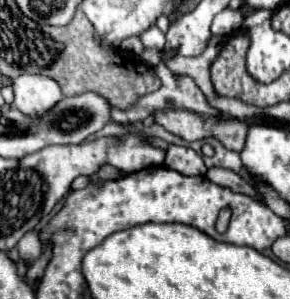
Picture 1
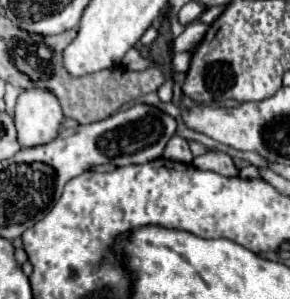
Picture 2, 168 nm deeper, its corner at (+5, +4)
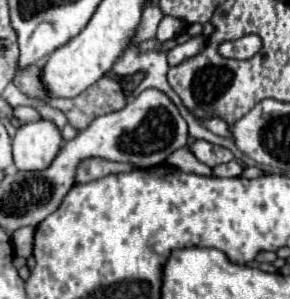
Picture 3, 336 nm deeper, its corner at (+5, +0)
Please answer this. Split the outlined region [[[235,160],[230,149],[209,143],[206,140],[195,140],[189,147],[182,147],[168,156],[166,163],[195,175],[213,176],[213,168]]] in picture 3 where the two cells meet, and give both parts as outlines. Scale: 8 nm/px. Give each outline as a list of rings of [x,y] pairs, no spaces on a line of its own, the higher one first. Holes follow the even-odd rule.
[[[195,140],[188,148],[198,161],[205,163],[210,168],[235,160],[230,149],[209,143],[206,140]]]
[[[182,147],[172,155],[168,156],[166,163],[185,171],[185,173],[195,173],[195,175],[213,176],[213,168],[208,167],[205,163],[201,163],[194,157],[194,154],[188,147]]]

